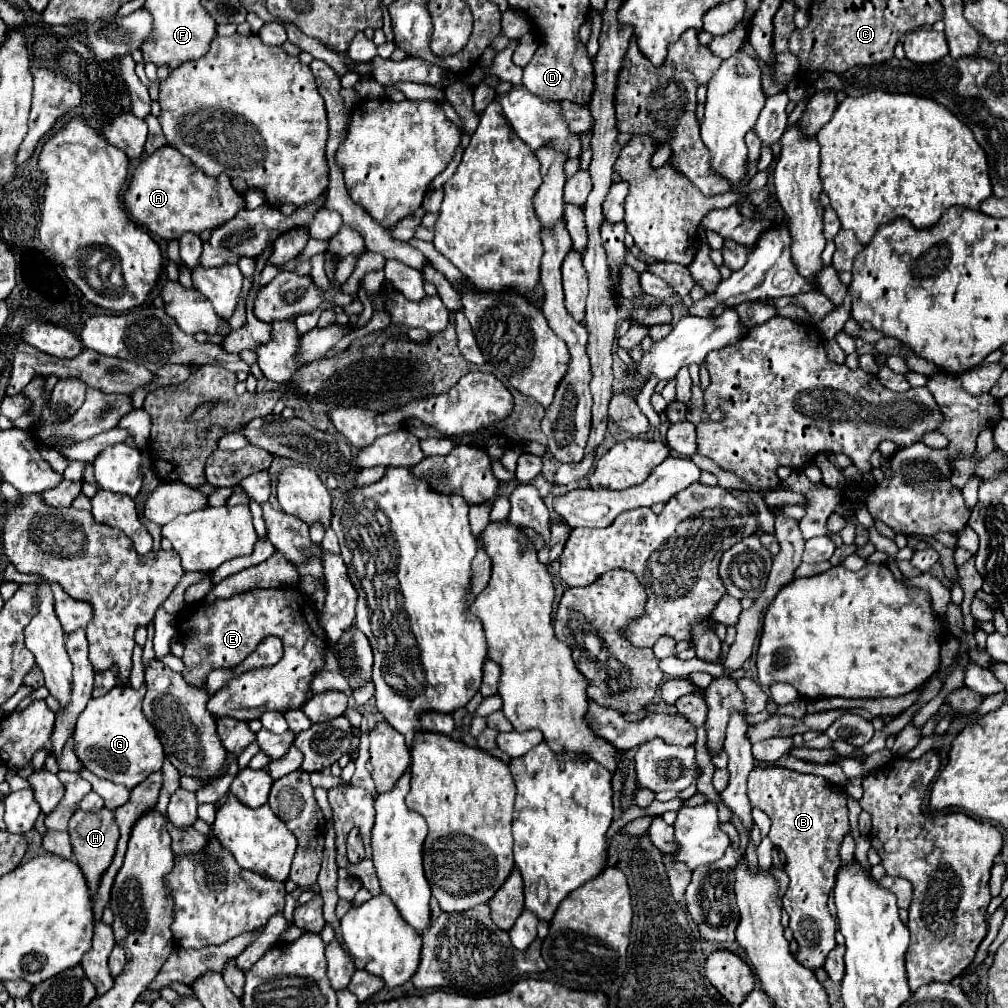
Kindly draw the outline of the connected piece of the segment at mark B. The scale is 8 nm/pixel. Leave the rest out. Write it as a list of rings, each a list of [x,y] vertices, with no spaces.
[[[755,768],[749,774],[747,782],[747,794],[751,800],[753,808],[761,808],[769,818],[771,818],[771,830],[769,838],[775,848],[785,852],[787,862],[785,862],[785,874],[789,876],[789,886],[783,896],[783,910],[789,914],[789,928],[793,930],[795,940],[799,942],[799,952],[797,960],[807,966],[809,970],[815,970],[823,966],[825,956],[835,948],[835,920],[831,918],[827,910],[827,898],[831,894],[833,882],[835,882],[835,872],[841,866],[841,856],[839,848],[843,842],[843,836],[849,832],[849,818],[847,818],[847,804],[845,798],[831,792],[827,788],[827,780],[815,774],[801,774],[797,770],[789,768]]]

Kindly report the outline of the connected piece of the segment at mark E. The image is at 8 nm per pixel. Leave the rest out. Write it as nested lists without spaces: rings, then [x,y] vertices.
[[[259,588],[227,600],[217,600],[215,604],[193,604],[191,616],[189,610],[185,610],[179,618],[179,632],[185,646],[183,678],[191,686],[203,686],[207,674],[215,668],[233,668],[241,664],[263,638],[277,636],[283,640],[283,660],[271,668],[245,672],[211,696],[207,708],[217,718],[231,716],[237,720],[251,720],[259,718],[265,710],[285,712],[287,708],[303,706],[309,698],[309,680],[321,670],[323,650],[327,648],[325,630],[319,626],[309,598],[295,588]]]

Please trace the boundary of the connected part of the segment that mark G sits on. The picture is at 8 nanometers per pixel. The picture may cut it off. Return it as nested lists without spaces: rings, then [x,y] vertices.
[[[115,686],[99,698],[91,698],[87,708],[79,714],[75,726],[75,756],[79,762],[99,778],[123,784],[127,790],[143,782],[151,772],[161,770],[163,746],[155,728],[141,712],[145,686],[133,690],[131,686]]]

